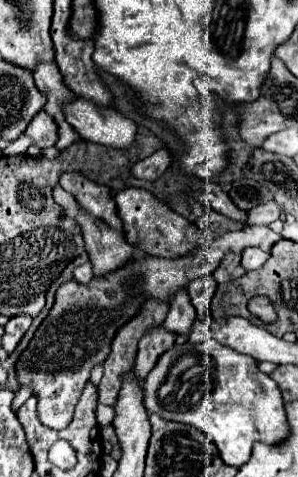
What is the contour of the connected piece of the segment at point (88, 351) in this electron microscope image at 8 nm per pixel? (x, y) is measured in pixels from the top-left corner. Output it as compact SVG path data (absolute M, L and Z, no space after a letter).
M242 227L240 231L228 231L213 237L208 247L199 247L196 253L178 259L166 257L140 257L136 263L108 273L106 277L94 277L88 285L80 285L74 279L64 283L56 291L56 303L48 317L38 327L34 339L20 355L16 363L18 381L32 385L38 395L38 417L52 429L64 429L74 415L74 407L82 395L82 387L90 377L94 365L102 363L110 351L116 329L120 329L148 295L158 299L170 299L178 289L186 287L190 279L212 275L226 253L242 253L246 247L260 247L270 251L282 239L270 227Z

